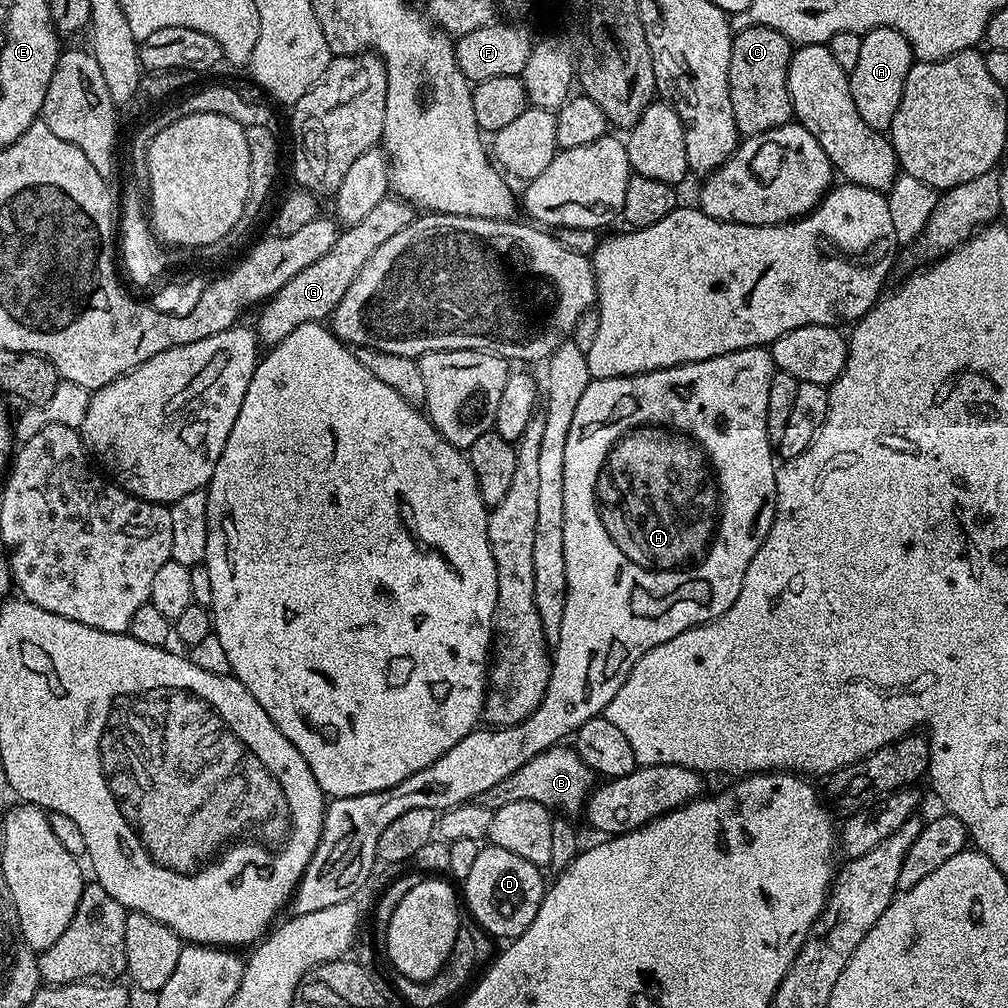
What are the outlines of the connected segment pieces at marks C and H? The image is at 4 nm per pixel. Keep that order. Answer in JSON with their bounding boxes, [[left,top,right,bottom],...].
[[730,28,794,137],[290,347,777,916]]

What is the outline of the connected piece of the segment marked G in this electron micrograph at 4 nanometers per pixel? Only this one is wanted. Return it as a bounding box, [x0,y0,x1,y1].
[254,198,414,346]

